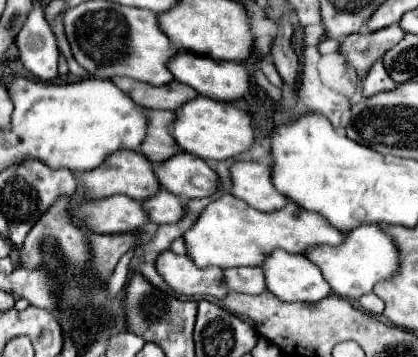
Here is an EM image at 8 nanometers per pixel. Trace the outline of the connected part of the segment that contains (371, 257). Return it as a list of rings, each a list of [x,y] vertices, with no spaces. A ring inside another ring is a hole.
[[[362,224],[348,232],[344,244],[338,244],[336,248],[322,244],[308,248],[304,256],[318,264],[324,280],[328,280],[328,284],[332,286],[332,292],[342,298],[360,298],[362,294],[372,292],[376,282],[388,280],[398,270],[398,250],[394,242],[378,226],[372,224]]]

